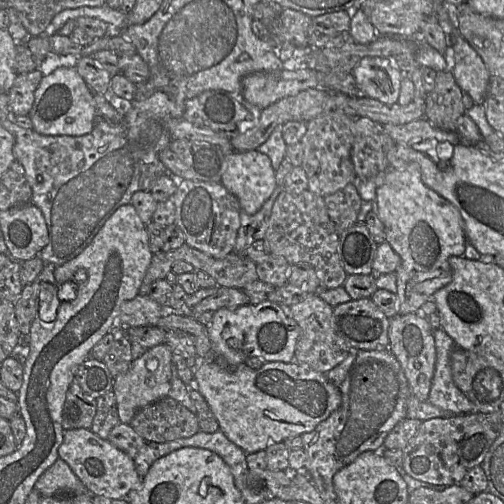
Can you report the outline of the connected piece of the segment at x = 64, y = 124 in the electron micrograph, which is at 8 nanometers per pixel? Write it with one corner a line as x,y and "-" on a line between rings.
58,67
43,76
35,92
35,101
28,114
36,132
48,136
82,136
95,126
94,94
75,67

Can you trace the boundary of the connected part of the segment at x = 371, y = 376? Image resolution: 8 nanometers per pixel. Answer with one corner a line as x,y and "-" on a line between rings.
358,350
354,364
347,378
339,386
342,403
327,419
308,433
301,435
302,449
306,454
304,468
306,475
314,484
318,492
331,500
336,501
333,487
333,476
342,468
351,464
358,456
367,451
379,451
388,433
403,419
406,418
406,407
410,393
408,380
394,355
387,350

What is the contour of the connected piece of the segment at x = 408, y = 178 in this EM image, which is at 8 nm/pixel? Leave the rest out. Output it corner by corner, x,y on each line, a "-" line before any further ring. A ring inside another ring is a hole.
418,164
388,168
375,178
376,197
374,209
383,223
385,241
399,255
400,265
395,271
398,298
398,315
420,312
421,306
453,278
449,257
462,256
465,251
465,232
457,209
422,180

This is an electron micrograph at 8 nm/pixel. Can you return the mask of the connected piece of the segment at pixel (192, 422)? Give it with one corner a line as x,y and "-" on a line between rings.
169,397
140,409
130,426
147,443
188,438
200,431
196,415

